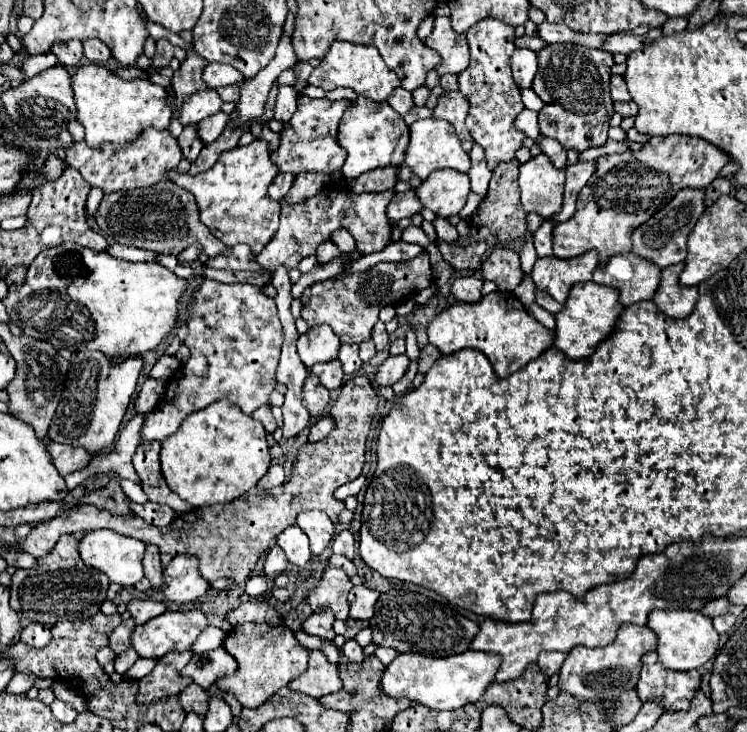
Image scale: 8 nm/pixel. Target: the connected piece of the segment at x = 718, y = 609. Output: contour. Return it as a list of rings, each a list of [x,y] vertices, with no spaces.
[[[721,597],[721,599],[715,599],[715,601],[709,601],[703,609],[701,609],[701,613],[703,615],[707,615],[707,617],[717,617],[717,615],[723,615],[723,613],[727,613],[731,609],[731,603],[725,599],[725,597]]]

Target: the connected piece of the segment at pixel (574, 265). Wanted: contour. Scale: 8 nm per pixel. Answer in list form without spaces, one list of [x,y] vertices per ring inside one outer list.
[[[587,251],[571,259],[545,257],[535,261],[531,279],[537,289],[547,291],[559,303],[565,303],[571,285],[579,281],[591,281],[595,267],[597,267],[597,251]]]

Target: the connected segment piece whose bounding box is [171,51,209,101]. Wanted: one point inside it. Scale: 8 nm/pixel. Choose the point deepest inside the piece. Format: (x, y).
(187, 80)

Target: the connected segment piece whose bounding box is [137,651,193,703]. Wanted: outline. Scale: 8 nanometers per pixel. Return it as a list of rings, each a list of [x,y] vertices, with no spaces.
[[[183,651],[177,655],[163,655],[155,669],[139,681],[139,703],[151,703],[169,695],[179,695],[187,685],[193,683],[193,679],[183,677],[181,669],[189,663],[191,651]]]

